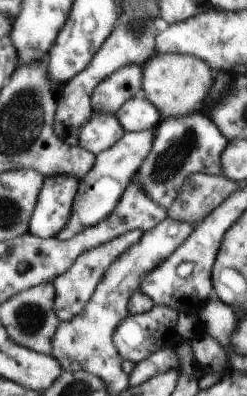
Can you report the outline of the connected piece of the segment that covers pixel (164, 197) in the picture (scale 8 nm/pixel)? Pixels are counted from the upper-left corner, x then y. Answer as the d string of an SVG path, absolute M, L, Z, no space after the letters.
M202 112L162 118L155 130L150 155L146 156L133 178L156 204L168 210L178 190L192 174L203 173L211 176L222 174L220 156L228 144L229 141L219 132L211 118Z

